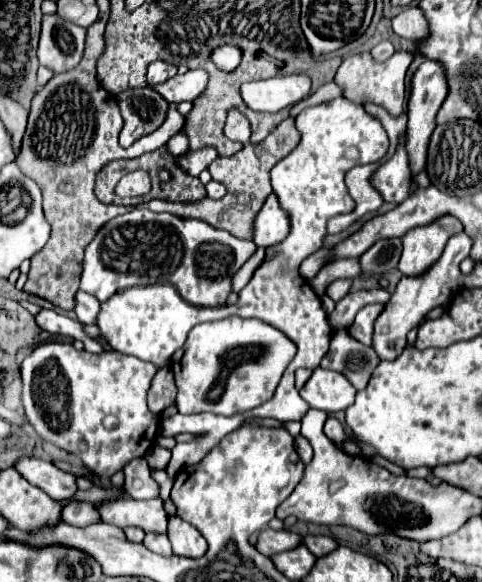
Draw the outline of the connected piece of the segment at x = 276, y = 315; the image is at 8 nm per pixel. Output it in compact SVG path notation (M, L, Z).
M339 96L327 104L319 104L313 108L305 108L297 118L295 126L299 130L299 144L295 150L285 156L281 162L277 162L271 170L271 184L273 192L277 194L279 206L287 212L289 216L289 236L267 248L265 250L265 260L263 264L255 270L253 278L249 284L239 292L239 300L235 308L231 310L233 314L241 318L259 318L277 330L285 332L289 340L295 342L297 354L287 366L275 394L271 400L261 404L259 408L253 408L251 412L237 414L237 416L215 416L215 414L193 414L193 416L183 416L177 414L173 418L167 418L161 422L161 436L175 436L181 432L191 432L195 438L185 444L175 444L173 456L167 464L167 474L175 476L183 466L197 464L203 460L211 448L215 448L223 436L229 432L241 428L247 420L253 418L275 418L279 422L291 422L291 420L301 420L309 404L301 400L293 374L297 368L317 368L321 358L329 350L329 340L333 336L333 328L327 320L327 314L321 306L319 296L313 292L309 282L299 274L299 264L319 250L323 246L323 240L327 236L327 222L333 216L339 214L349 214L355 208L353 198L347 192L347 186L343 182L345 172L351 170L357 164L369 164L369 162L379 162L389 146L389 140L385 136L385 130L381 124L369 116L363 106L353 104L351 100Z

